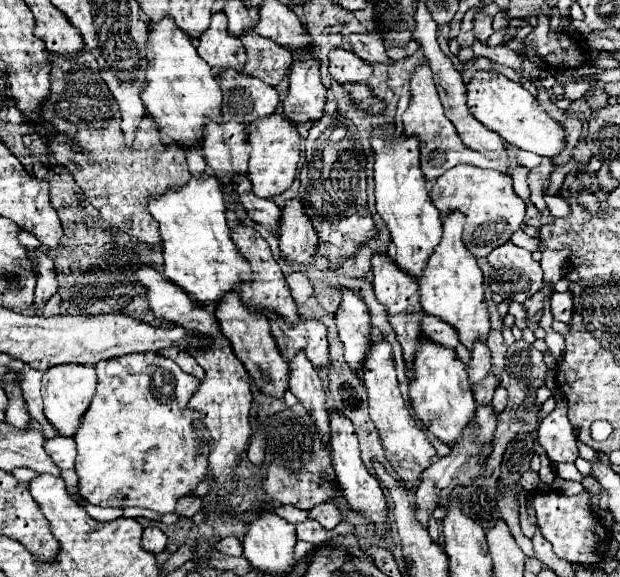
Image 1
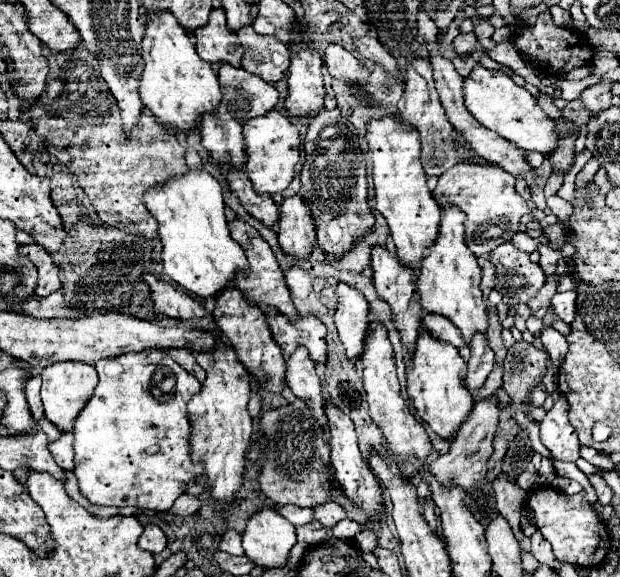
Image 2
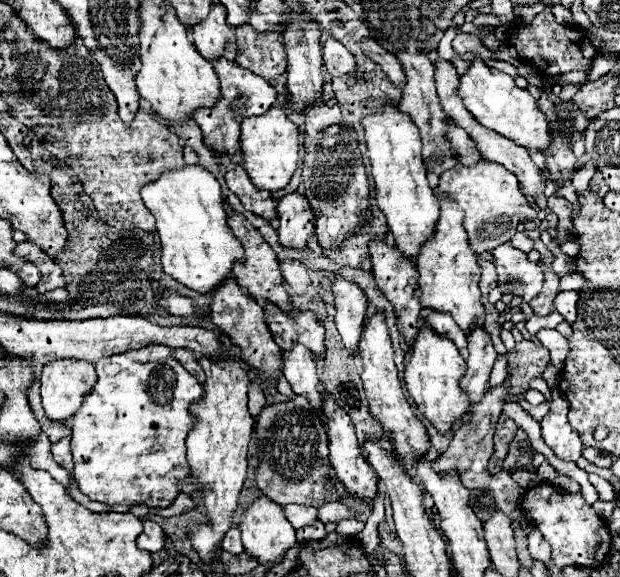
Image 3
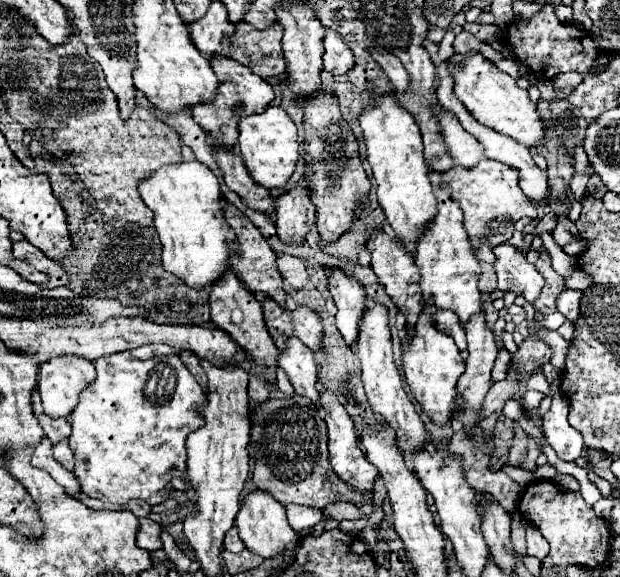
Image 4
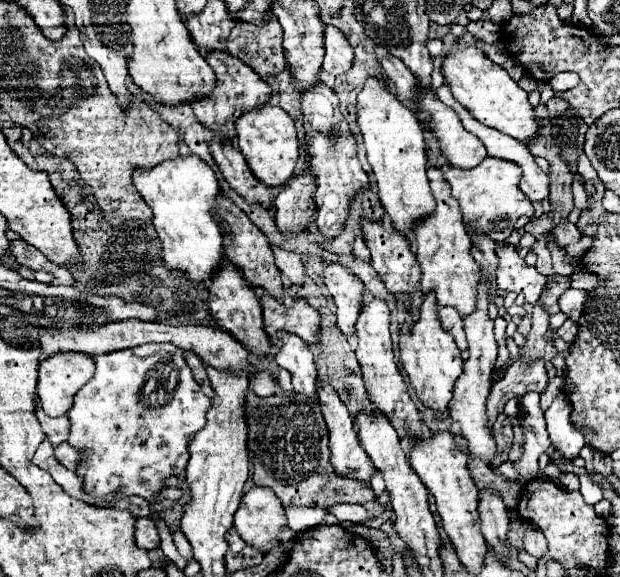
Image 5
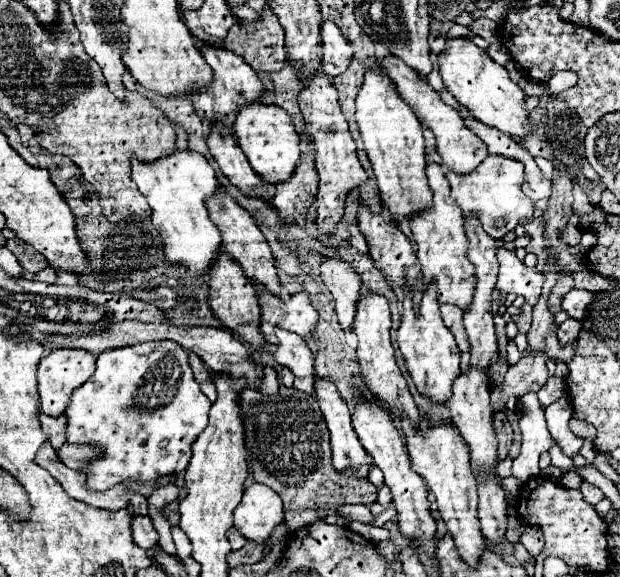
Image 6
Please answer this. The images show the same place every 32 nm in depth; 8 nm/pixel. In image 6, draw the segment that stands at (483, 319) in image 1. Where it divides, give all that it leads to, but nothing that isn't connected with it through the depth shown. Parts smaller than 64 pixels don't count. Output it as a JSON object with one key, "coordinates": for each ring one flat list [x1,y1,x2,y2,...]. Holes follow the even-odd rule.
{"coordinates":[[428,162,426,174,434,194,434,206,410,218,410,230,416,242,416,256,424,276,422,282,424,286,436,284,440,304,454,304,462,308,462,312,468,312,474,296,474,286,476,286,476,270,466,254,468,238,464,232,464,216,460,212,460,206,450,198,448,180,444,176,442,166]]}

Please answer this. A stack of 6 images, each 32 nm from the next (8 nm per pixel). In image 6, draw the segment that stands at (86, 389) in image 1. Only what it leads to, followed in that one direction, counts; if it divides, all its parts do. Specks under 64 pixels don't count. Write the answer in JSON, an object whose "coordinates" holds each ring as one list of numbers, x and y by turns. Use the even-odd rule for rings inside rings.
{"coordinates":[[56,350,40,360,38,366,38,394,40,408,48,416,62,416,68,408,70,396,76,388,80,388,94,374,94,356,90,352,80,350]]}

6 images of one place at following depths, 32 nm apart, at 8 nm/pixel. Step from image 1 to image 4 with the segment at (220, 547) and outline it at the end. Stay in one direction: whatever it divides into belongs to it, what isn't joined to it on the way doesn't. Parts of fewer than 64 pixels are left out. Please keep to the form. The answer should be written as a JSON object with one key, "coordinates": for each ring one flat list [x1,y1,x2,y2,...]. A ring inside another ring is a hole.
{"coordinates":[[236,526,228,530,228,534,226,534,224,540,226,540,226,542,224,542,226,550,230,550,230,552,242,552,242,550,244,550,244,542,240,540,240,536,238,536,238,532,236,532]]}

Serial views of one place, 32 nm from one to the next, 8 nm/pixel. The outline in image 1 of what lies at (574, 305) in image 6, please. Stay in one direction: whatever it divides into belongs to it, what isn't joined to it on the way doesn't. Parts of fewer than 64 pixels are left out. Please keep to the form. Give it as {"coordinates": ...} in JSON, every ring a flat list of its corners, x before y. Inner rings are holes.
{"coordinates":[[554,292,550,298,550,310,552,310,554,320,568,324,568,320,572,320,572,294,570,292,564,292,564,294]]}

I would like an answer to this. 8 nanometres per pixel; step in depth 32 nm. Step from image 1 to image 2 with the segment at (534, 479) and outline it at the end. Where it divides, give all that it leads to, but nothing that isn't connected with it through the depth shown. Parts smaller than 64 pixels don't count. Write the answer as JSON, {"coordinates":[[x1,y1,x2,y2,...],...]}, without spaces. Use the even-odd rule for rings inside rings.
{"coordinates":[[526,470,518,478,516,478,515,482,524,490,531,491,536,488,539,484,539,478,536,472,531,473]]}

